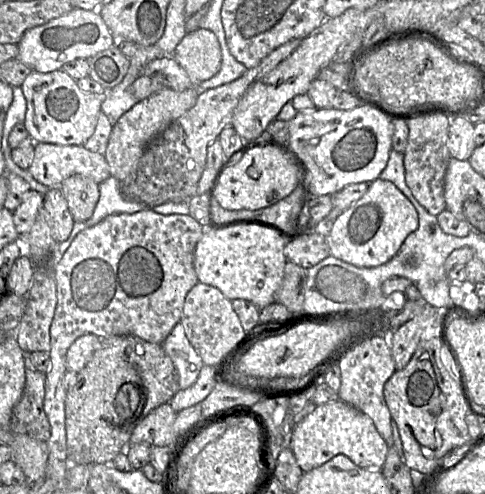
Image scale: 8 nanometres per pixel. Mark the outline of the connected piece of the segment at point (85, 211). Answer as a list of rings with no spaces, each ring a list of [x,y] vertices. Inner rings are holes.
[[[71,175],[60,185],[75,222],[84,222],[93,215],[99,200],[99,184],[82,175]]]

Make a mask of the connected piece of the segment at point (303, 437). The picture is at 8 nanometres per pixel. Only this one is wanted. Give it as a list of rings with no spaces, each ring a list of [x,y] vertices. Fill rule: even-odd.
[[[340,399],[316,406],[298,422],[290,449],[303,472],[319,467],[339,454],[347,456],[360,468],[381,470],[388,453],[388,446],[370,417]]]

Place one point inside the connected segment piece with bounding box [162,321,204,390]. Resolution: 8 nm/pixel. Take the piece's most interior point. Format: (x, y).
(188, 363)

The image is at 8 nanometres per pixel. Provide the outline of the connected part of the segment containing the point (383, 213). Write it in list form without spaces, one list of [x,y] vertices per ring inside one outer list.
[[[377,178],[367,192],[338,215],[327,234],[330,256],[356,267],[370,268],[388,262],[405,238],[418,227],[418,215],[411,202],[390,181]]]

